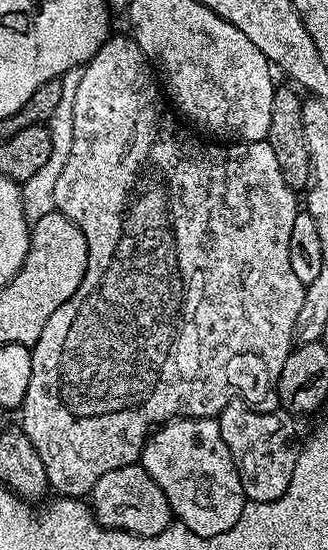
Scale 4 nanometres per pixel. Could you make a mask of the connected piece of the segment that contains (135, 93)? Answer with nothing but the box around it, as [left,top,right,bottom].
[19,36,306,498]

